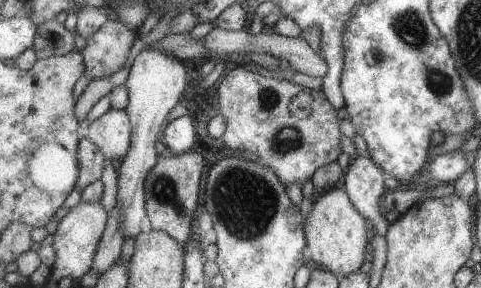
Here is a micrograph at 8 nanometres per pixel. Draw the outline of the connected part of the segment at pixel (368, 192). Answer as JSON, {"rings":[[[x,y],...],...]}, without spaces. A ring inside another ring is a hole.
{"rings":[[[355,156],[348,166],[345,189],[354,207],[371,221],[376,233],[386,236],[392,223],[382,213],[380,205],[382,195],[389,190],[384,185],[384,172],[372,158]]]}

